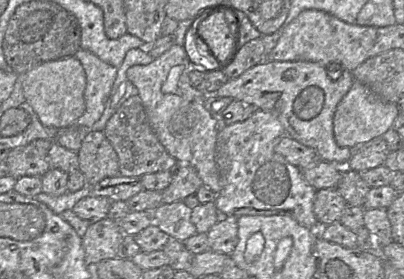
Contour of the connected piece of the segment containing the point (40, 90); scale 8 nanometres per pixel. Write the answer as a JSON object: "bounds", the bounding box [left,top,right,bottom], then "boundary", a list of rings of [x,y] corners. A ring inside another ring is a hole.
{"bounds":[19,56,86,126],"boundary":[[[75,56],[44,62],[19,75],[23,75],[24,96],[44,126],[74,126],[84,113],[86,75],[81,62]]]}

